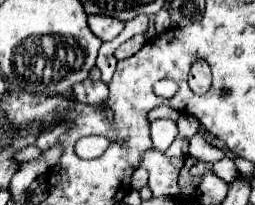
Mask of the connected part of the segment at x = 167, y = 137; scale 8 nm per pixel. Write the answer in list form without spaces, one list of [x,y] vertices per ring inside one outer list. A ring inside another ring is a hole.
[[[158,119],[158,121],[152,121],[152,143],[158,151],[166,151],[172,141],[176,139],[178,135],[178,129],[176,129],[176,121],[172,119]]]

